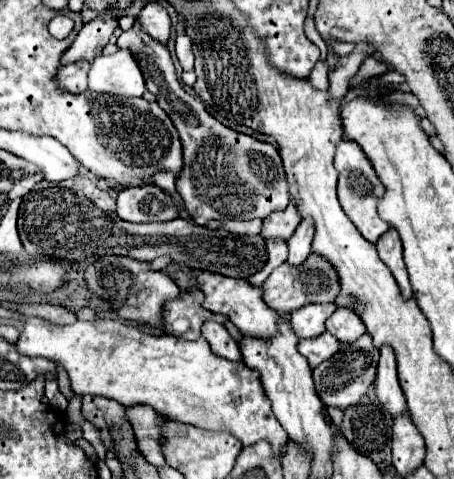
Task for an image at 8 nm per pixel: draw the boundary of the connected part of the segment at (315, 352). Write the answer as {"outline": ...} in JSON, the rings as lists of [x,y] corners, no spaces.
{"outline":[[[330,332],[298,342],[298,352],[308,360],[310,368],[316,368],[320,362],[332,358],[332,354],[336,354],[338,348],[340,348],[340,342]]]}

